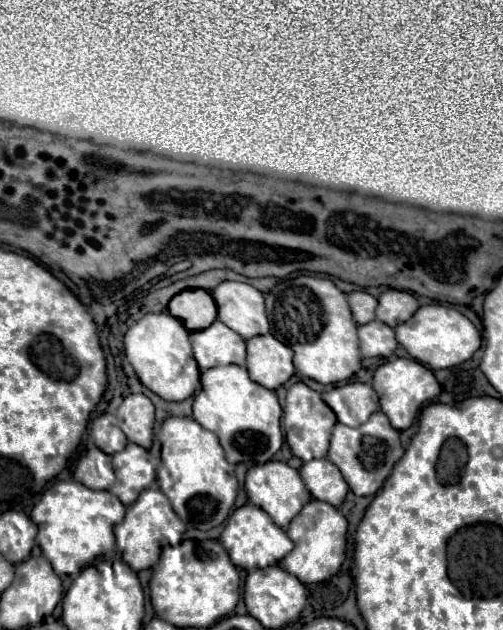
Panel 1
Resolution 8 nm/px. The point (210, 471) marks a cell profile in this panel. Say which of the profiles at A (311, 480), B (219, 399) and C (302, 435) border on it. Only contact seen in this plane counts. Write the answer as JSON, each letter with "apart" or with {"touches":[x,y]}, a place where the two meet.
{"A":"apart","B":{"touches":[217,438]},"C":"apart"}

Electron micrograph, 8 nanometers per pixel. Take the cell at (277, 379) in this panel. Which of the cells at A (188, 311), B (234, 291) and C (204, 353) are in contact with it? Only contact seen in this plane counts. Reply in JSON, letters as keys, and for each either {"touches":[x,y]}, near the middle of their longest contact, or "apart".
{"A":"apart","B":{"touches":[257,335]},"C":{"touches":[246,352]}}

